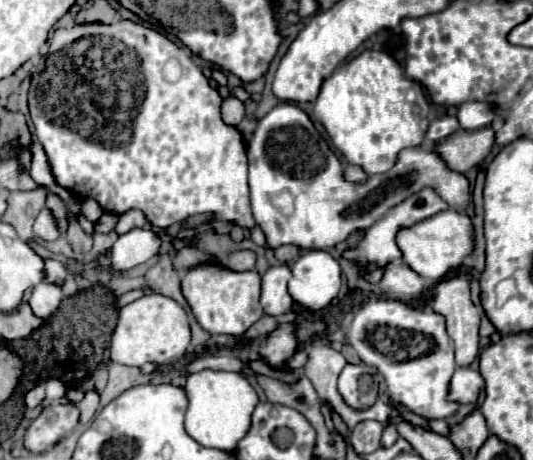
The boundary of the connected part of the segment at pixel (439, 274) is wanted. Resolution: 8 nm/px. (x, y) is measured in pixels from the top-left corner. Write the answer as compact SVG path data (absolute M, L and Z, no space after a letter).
M446 209L428 219L422 219L420 223L414 223L412 227L406 227L404 231L398 231L396 245L402 251L402 261L408 267L412 267L412 271L432 281L440 281L450 269L462 265L464 257L472 253L474 247L472 221L468 215L456 209Z

